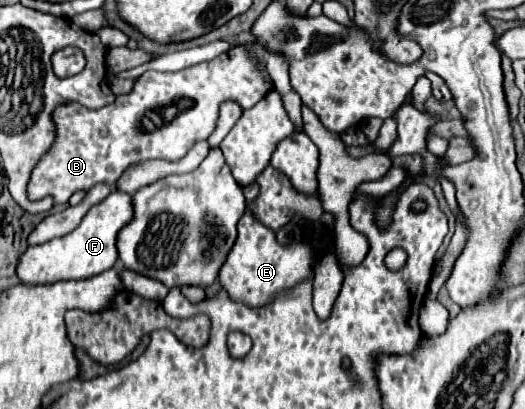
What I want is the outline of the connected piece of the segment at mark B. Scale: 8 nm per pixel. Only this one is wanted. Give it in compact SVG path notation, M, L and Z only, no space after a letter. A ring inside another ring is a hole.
M245 42L209 62L177 72L147 70L129 94L117 96L113 104L101 110L89 110L79 104L59 106L53 114L57 140L31 174L29 198L53 196L55 204L63 204L73 192L89 190L99 182L115 186L117 178L133 162L151 158L179 160L197 142L207 140L215 132L223 102L231 100L241 108L253 108L271 90L273 82L267 72L265 48L257 42ZM169 106L173 106L173 120L165 122L161 110Z

